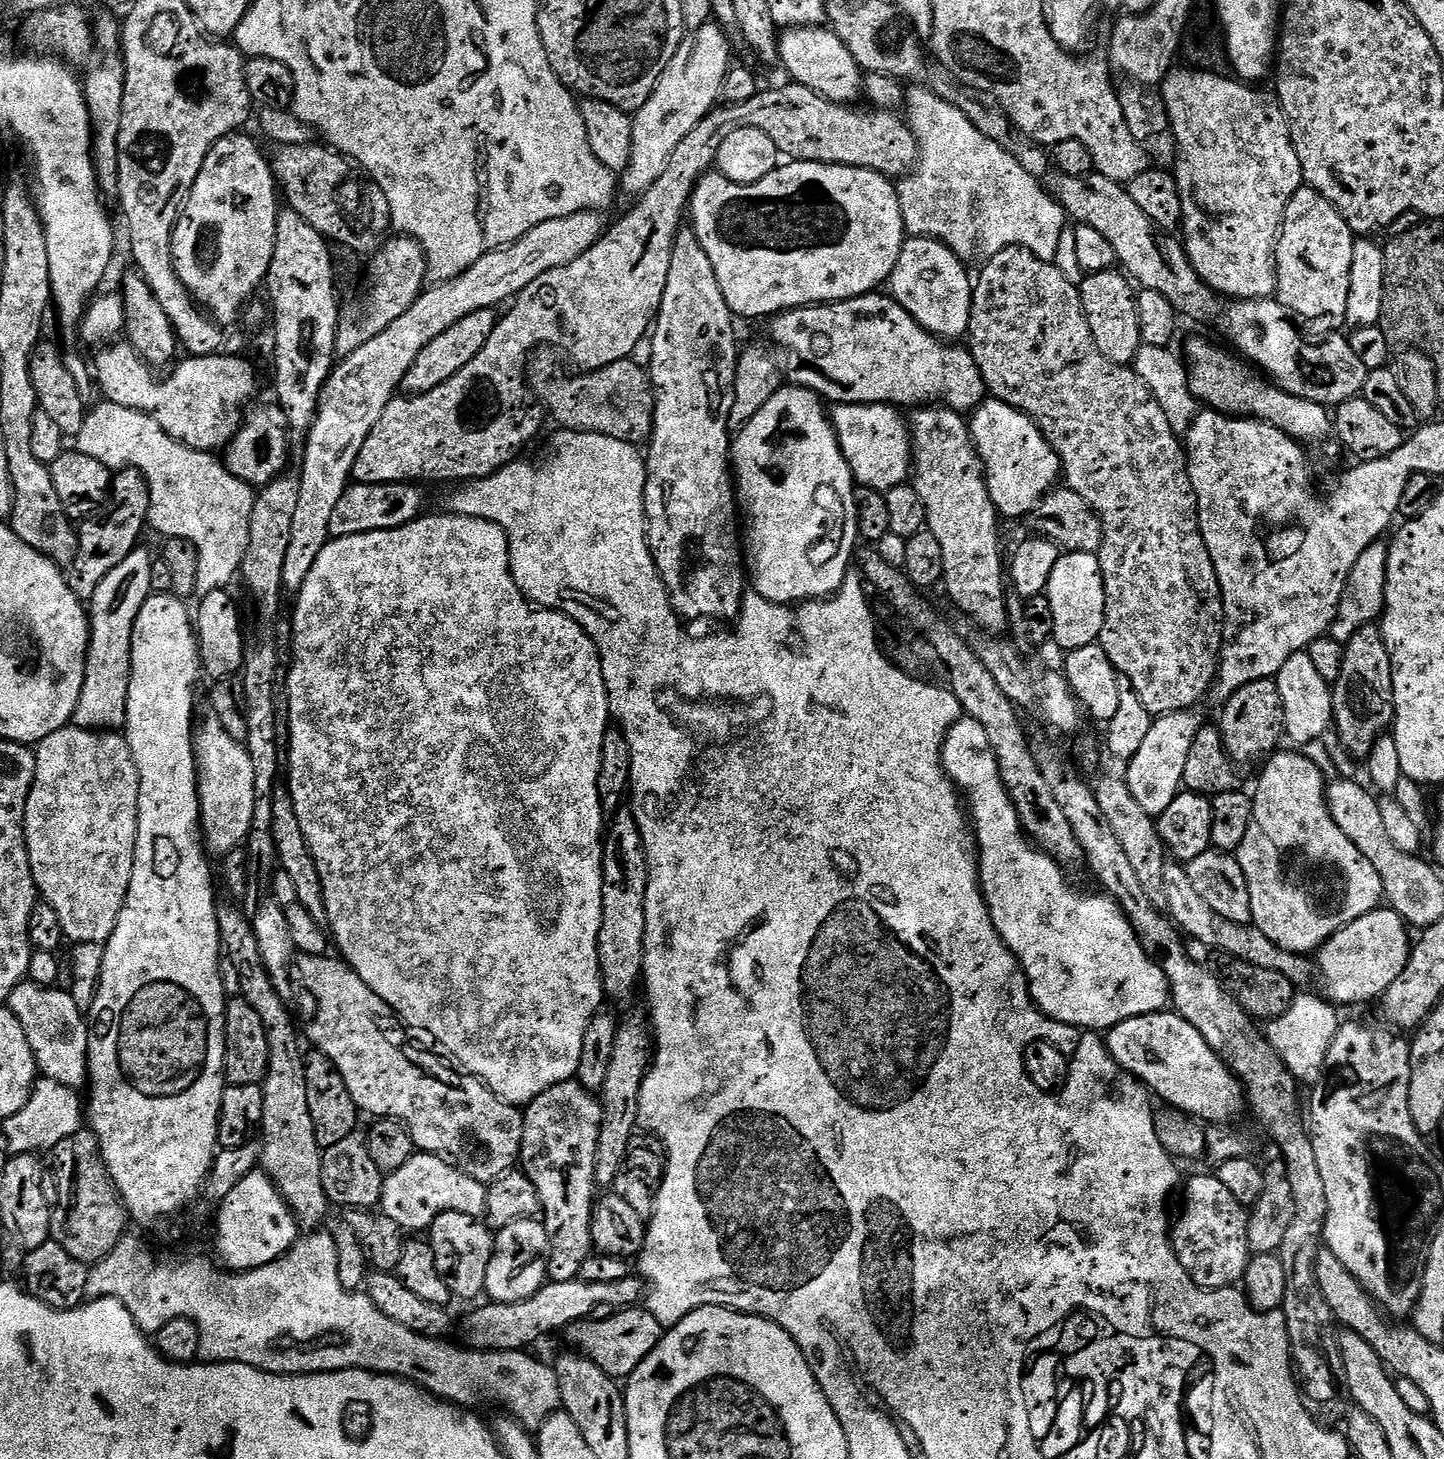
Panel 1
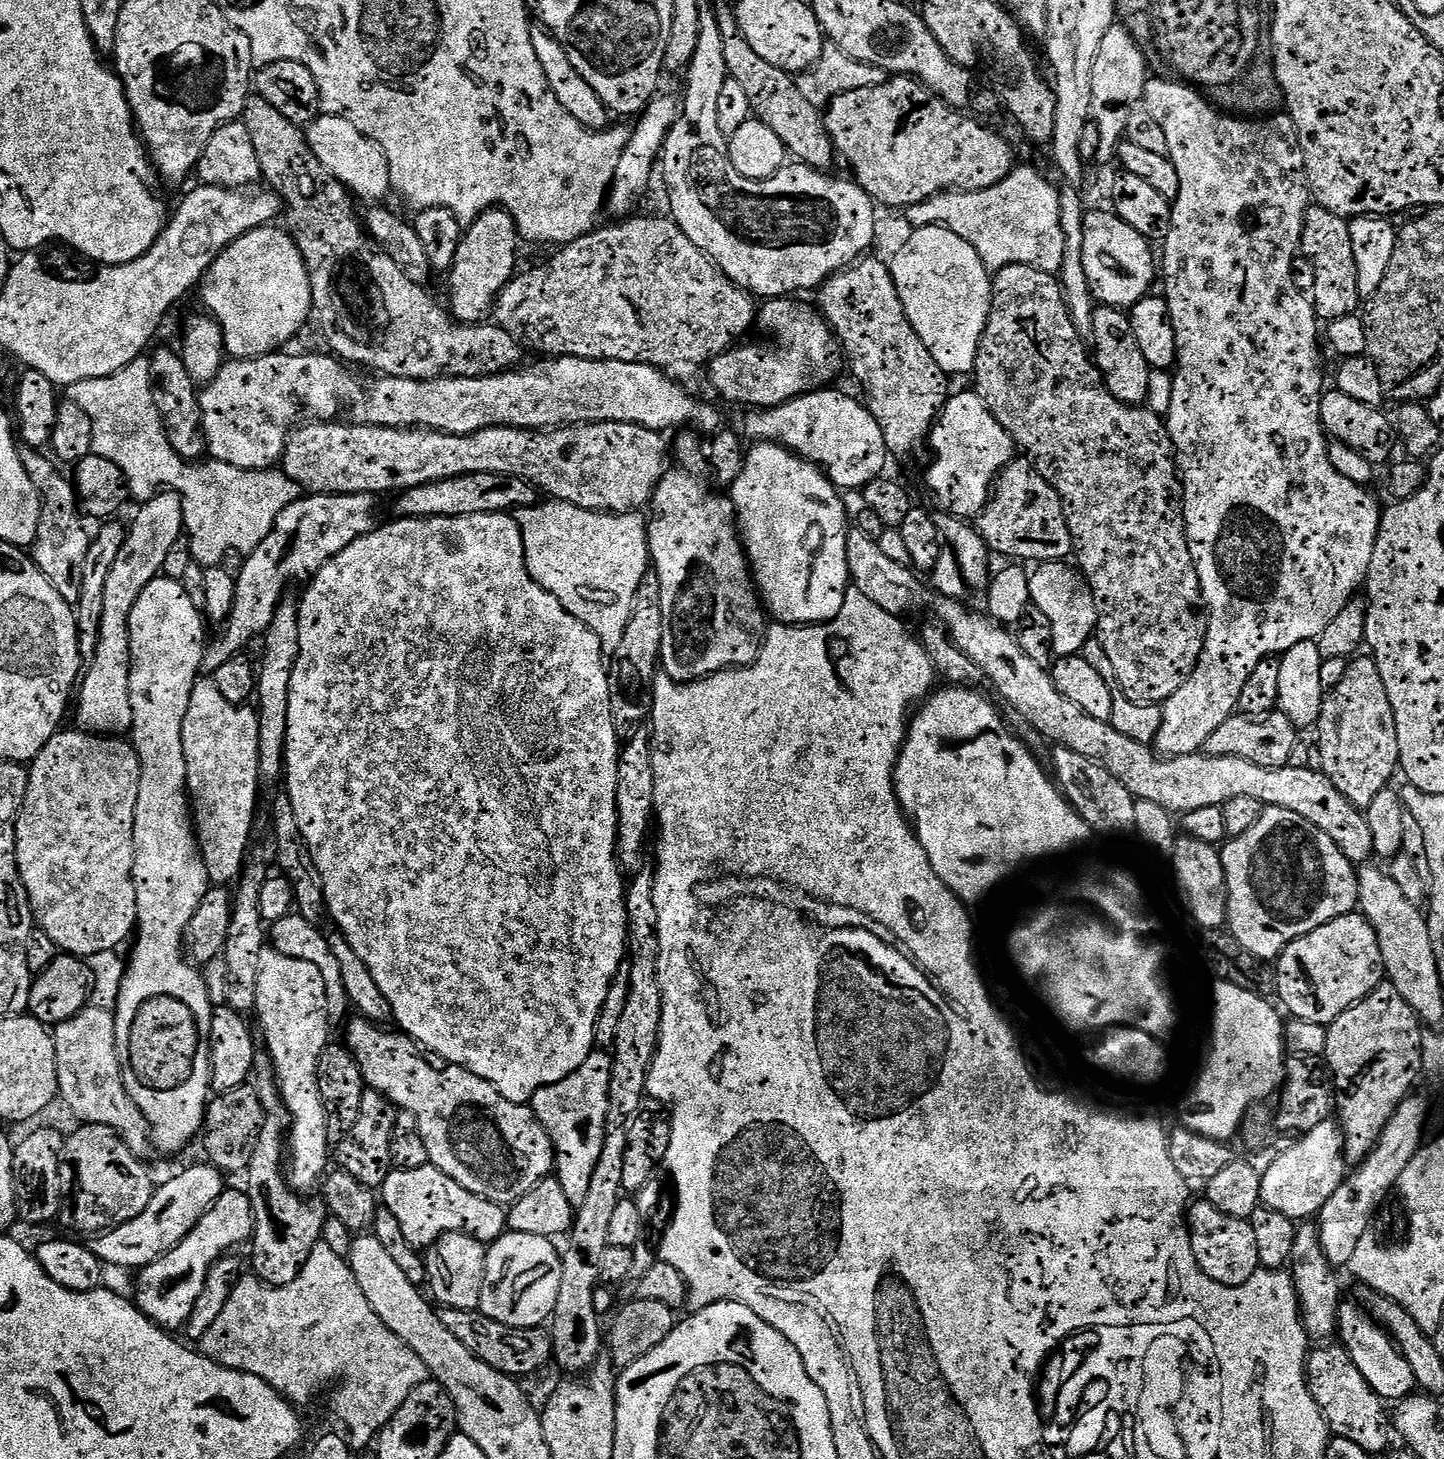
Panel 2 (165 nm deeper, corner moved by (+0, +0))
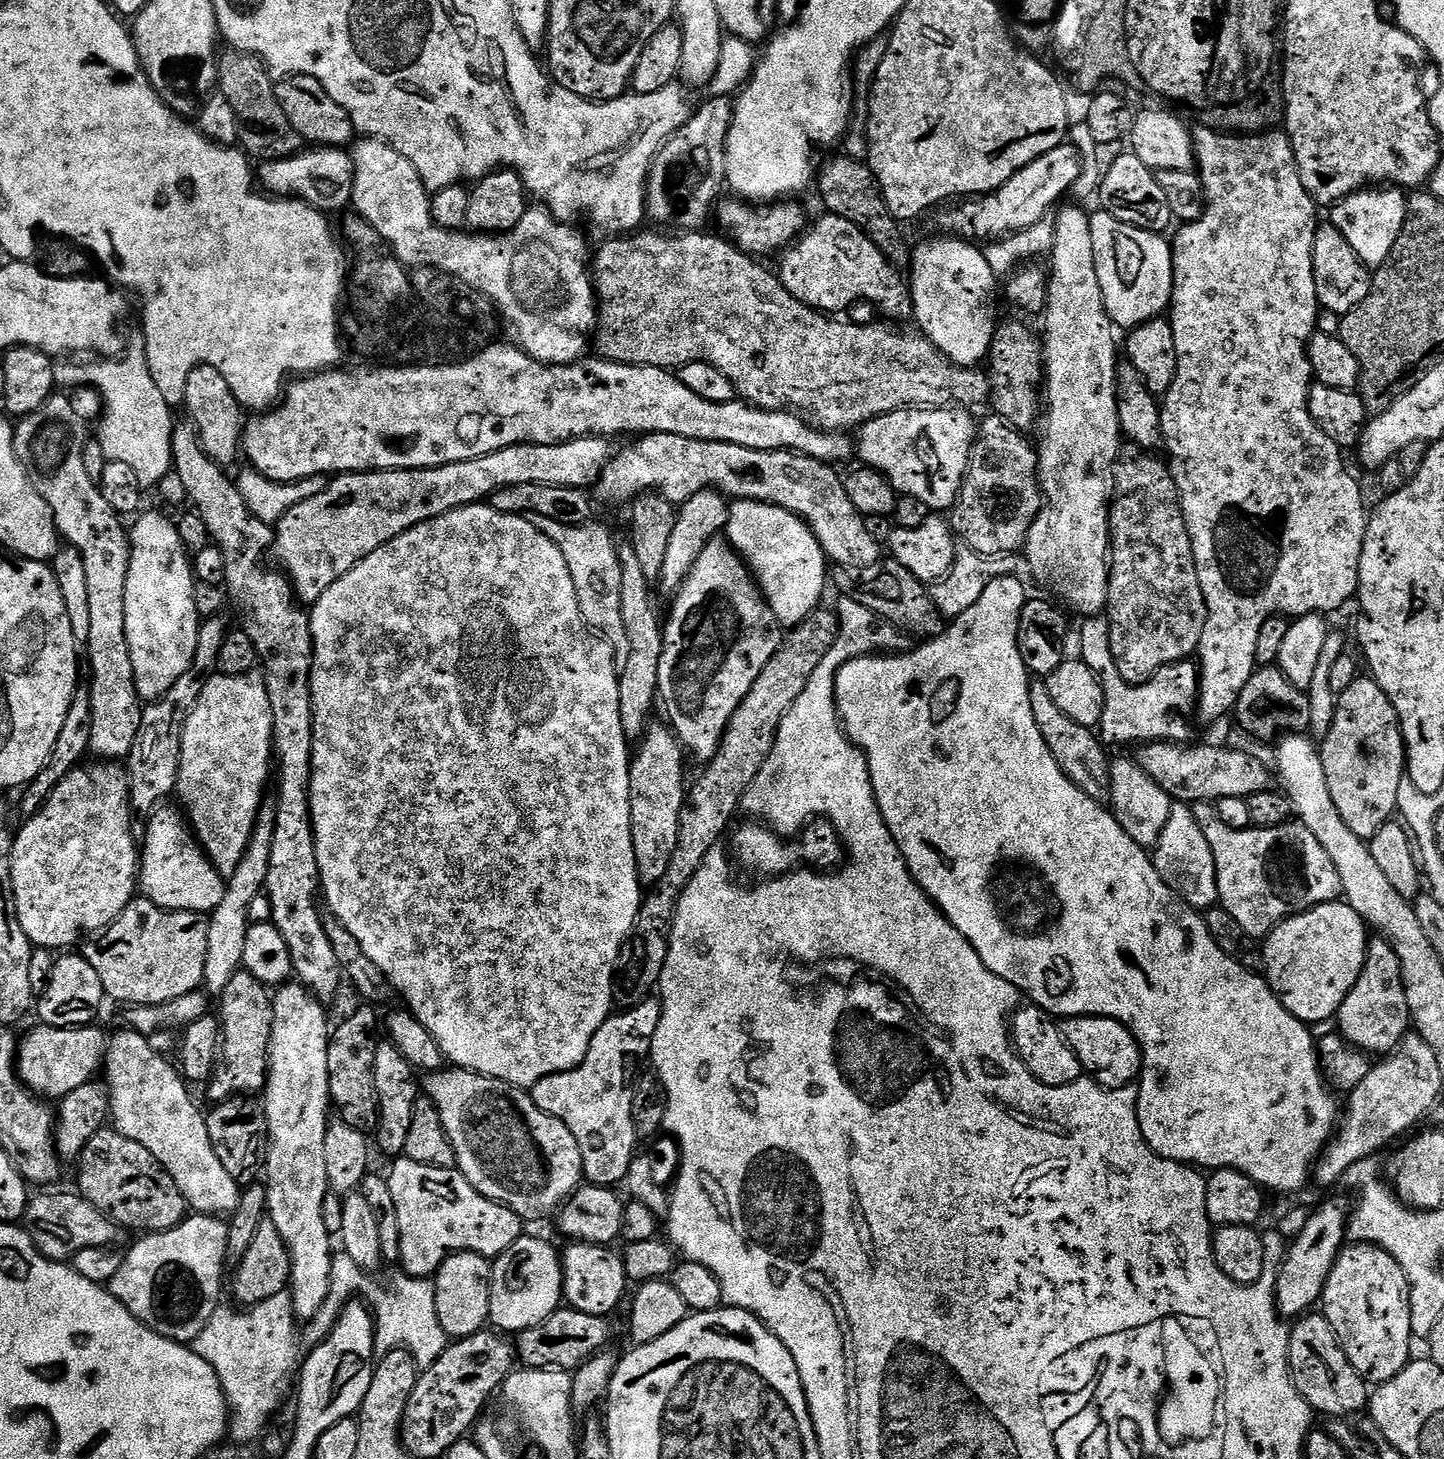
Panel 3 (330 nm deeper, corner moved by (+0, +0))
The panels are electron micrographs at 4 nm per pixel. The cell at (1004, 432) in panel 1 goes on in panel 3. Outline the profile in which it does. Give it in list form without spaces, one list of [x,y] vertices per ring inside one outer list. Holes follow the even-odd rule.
[[[900,408],[885,416],[876,416],[860,425],[858,456],[875,472],[884,473],[901,497],[916,500],[925,509],[944,514],[956,503],[964,475],[968,473],[968,457],[978,435],[973,413],[954,408]]]

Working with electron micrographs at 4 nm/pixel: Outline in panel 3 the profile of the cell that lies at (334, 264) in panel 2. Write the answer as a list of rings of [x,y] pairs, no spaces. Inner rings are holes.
[[[221,51],[218,56],[218,92],[230,102],[238,122],[238,144],[253,161],[284,160],[301,147],[302,141],[290,126],[282,106],[276,101],[274,80],[263,63],[247,52]]]

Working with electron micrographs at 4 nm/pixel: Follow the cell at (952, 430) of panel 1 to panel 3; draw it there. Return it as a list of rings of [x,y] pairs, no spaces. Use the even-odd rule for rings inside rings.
[[[824,214],[816,225],[809,227],[795,242],[783,249],[780,260],[778,279],[780,285],[787,290],[794,299],[807,308],[814,308],[825,314],[844,314],[851,304],[865,300],[876,308],[881,308],[888,316],[896,316],[900,307],[907,305],[910,300],[910,288],[904,280],[888,265],[885,253],[868,237],[854,222],[841,216]]]

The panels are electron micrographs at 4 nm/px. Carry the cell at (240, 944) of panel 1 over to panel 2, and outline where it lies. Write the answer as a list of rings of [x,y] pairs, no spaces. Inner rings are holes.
[[[257,1055],[255,1071],[254,1084],[260,1093],[260,1101],[264,1107],[264,1125],[260,1141],[254,1150],[246,1173],[246,1179],[248,1179],[246,1191],[255,1204],[255,1211],[257,1213],[267,1211],[276,1224],[276,1230],[274,1231],[270,1224],[257,1223],[254,1237],[250,1242],[254,1268],[252,1270],[256,1278],[263,1281],[267,1287],[281,1288],[294,1282],[304,1269],[310,1254],[313,1253],[314,1246],[321,1243],[326,1218],[328,1219],[328,1209],[325,1203],[314,1202],[312,1198],[308,1199],[294,1192],[287,1183],[284,1161],[290,1117],[288,1107],[284,1105],[284,1100],[280,1097],[271,1056]]]

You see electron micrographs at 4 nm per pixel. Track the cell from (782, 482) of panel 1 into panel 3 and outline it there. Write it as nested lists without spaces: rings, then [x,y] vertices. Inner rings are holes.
[[[733,501],[727,509],[725,539],[736,549],[757,582],[781,629],[791,630],[817,611],[826,584],[828,559],[807,524],[792,513],[763,508],[756,501]]]

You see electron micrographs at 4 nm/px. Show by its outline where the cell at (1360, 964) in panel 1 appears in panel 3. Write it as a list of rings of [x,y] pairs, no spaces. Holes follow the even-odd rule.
[[[1347,902],[1323,904],[1284,920],[1268,933],[1263,941],[1262,972],[1284,1009],[1302,1023],[1315,1026],[1335,1017],[1346,994],[1358,982],[1369,943],[1364,919]]]

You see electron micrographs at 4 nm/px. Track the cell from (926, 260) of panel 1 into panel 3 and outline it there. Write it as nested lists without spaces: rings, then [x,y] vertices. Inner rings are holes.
[[[959,238],[944,239],[948,240],[928,240],[918,245],[912,256],[910,309],[916,315],[915,327],[951,364],[958,368],[974,368],[985,363],[992,348],[992,335],[998,327],[998,320],[992,317],[991,310],[984,308],[994,275],[983,251],[975,243]]]

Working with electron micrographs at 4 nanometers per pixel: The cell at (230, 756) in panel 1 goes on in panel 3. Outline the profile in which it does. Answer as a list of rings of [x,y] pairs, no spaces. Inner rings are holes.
[[[209,675],[202,684],[202,694],[188,713],[180,735],[180,765],[174,796],[180,799],[179,807],[200,847],[208,855],[208,861],[222,877],[232,876],[238,862],[242,862],[242,854],[246,854],[256,816],[262,807],[260,795],[264,792],[264,783],[267,780],[269,783],[273,760],[272,711],[263,675]]]

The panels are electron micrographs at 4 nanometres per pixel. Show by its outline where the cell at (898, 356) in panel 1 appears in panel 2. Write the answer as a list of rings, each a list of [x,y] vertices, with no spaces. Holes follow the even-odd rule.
[[[768,298],[758,308],[758,328],[769,332],[776,341],[773,344],[748,344],[741,343],[733,346],[720,356],[712,357],[708,368],[708,380],[712,388],[724,400],[732,404],[745,404],[748,410],[763,410],[765,408],[777,408],[786,402],[790,402],[796,396],[802,396],[806,392],[815,392],[823,389],[836,375],[840,368],[845,367],[846,360],[842,355],[842,345],[836,339],[835,332],[820,315],[815,307],[803,304],[800,298]]]

